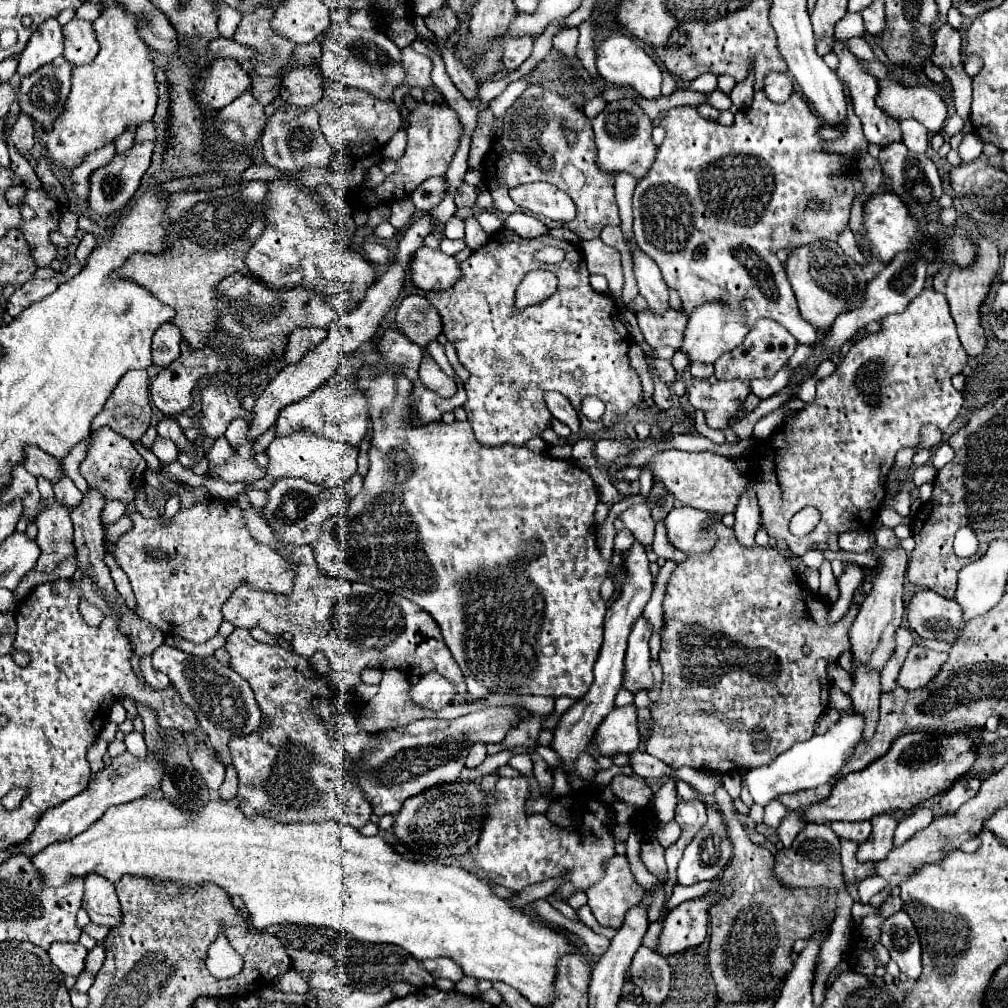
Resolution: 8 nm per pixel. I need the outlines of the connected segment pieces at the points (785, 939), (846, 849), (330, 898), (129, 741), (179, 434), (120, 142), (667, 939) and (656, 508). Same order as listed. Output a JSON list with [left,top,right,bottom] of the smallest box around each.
[[709,785,819,1003],[841,839,877,885],[31,795,569,1007],[123,731,147,757],[157,417,187,449],[117,129,137,153],[655,893,719,957],[647,483,675,521]]

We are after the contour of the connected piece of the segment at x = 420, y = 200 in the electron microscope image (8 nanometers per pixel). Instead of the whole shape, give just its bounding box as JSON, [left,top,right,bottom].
[411,177,447,211]

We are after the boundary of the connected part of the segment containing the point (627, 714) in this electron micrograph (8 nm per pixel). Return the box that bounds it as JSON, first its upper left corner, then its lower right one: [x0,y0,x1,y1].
[595,705,639,753]

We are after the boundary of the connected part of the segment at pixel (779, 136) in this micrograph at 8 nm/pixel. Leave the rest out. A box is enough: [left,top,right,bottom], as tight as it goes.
[633,91,853,345]

